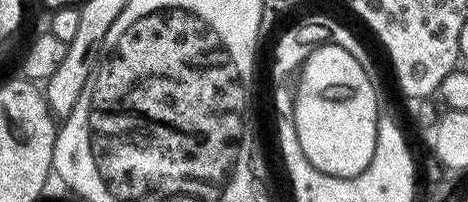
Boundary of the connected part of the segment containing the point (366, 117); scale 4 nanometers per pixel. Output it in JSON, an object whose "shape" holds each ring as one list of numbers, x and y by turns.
{"shape":[[319,44,314,50,315,59,311,67,300,72,300,82,296,81,293,86,295,127,301,140,301,152,305,152,305,156,309,156,309,164,321,172,335,174,339,178,352,178,360,175,372,160,377,144,377,120,381,103,364,68,366,65,351,55,346,46]]}

